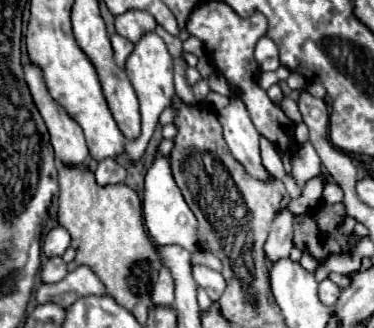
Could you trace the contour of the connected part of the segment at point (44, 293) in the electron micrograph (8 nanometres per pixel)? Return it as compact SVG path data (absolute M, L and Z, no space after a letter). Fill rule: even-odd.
M85 265L77 267L75 271L67 273L67 277L61 283L55 285L41 285L37 289L37 303L57 303L63 309L69 309L79 297L87 297L87 295L107 295L105 285L97 279L97 275L93 275L93 271Z

